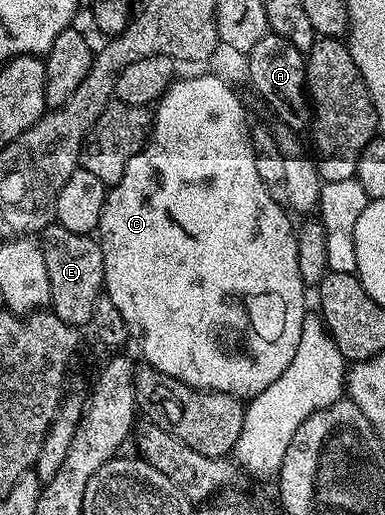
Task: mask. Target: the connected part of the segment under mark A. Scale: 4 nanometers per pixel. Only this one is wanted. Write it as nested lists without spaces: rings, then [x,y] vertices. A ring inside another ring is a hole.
[[[268,32],[253,44],[247,53],[247,78],[251,86],[267,101],[267,106],[279,117],[284,126],[291,127],[296,132],[310,127],[313,122],[313,107],[311,93],[307,90],[307,59],[304,51],[289,44],[287,38]]]

